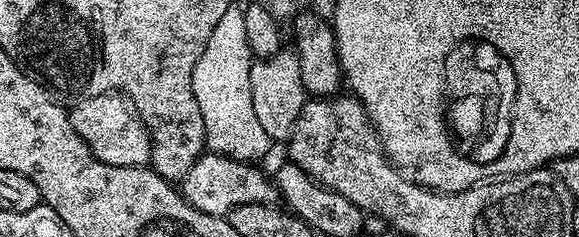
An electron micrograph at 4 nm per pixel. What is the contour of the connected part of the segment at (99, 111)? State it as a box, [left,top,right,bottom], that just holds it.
[68,93,150,167]

